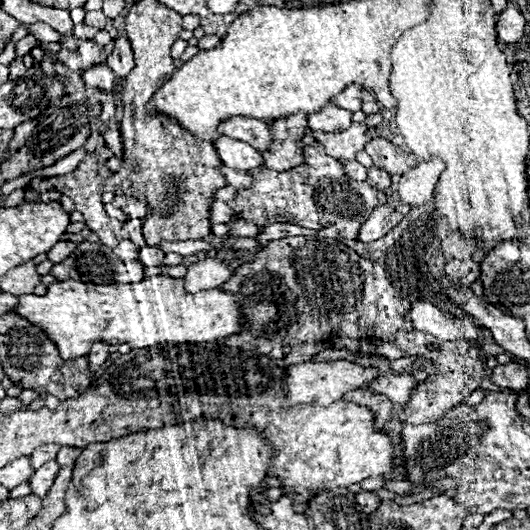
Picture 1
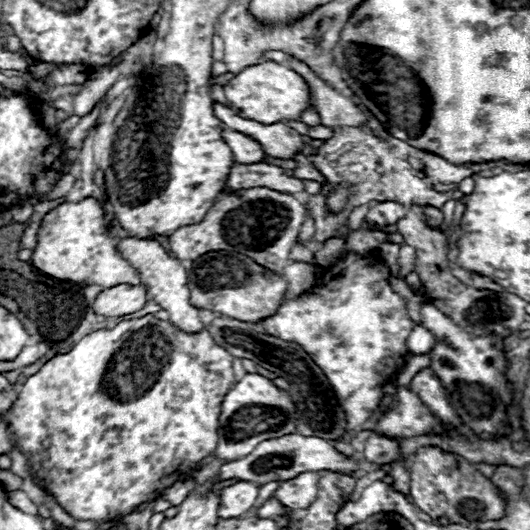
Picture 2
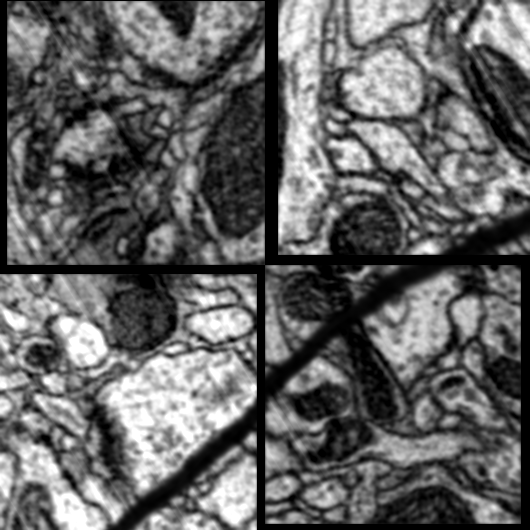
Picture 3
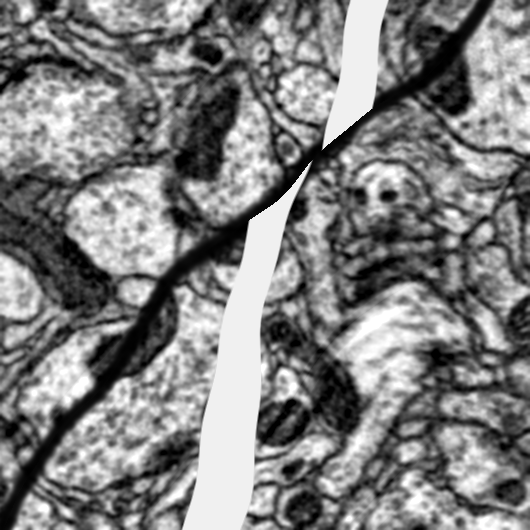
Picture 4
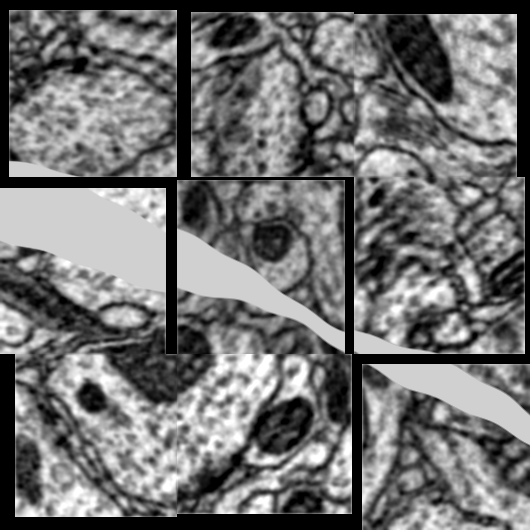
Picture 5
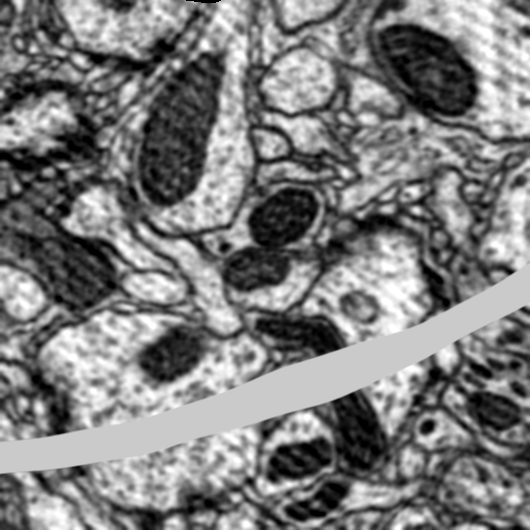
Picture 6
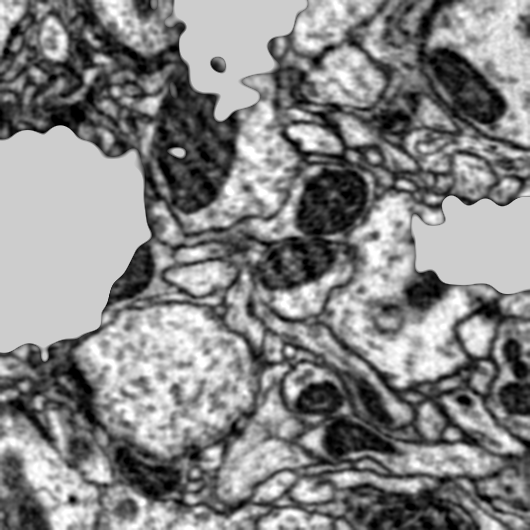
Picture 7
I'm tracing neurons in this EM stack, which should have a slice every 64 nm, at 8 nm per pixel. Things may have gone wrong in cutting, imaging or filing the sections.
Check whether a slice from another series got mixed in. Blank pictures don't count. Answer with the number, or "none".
1

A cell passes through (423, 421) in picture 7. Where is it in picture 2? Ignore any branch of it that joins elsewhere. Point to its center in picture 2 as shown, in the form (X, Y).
(382, 450)

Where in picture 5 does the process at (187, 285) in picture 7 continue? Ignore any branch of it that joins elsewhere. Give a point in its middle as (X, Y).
(118, 317)

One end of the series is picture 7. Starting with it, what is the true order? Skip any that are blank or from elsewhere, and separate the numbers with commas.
7, 3, 6, 2, 4, 5

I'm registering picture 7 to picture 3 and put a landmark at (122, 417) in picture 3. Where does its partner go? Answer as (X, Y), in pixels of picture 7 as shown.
(91, 374)

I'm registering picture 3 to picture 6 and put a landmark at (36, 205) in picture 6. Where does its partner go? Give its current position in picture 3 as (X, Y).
(104, 238)

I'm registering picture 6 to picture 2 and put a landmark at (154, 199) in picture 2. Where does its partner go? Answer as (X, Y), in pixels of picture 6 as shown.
(182, 192)

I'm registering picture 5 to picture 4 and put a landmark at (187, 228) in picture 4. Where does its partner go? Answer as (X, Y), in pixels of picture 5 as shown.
(198, 193)

